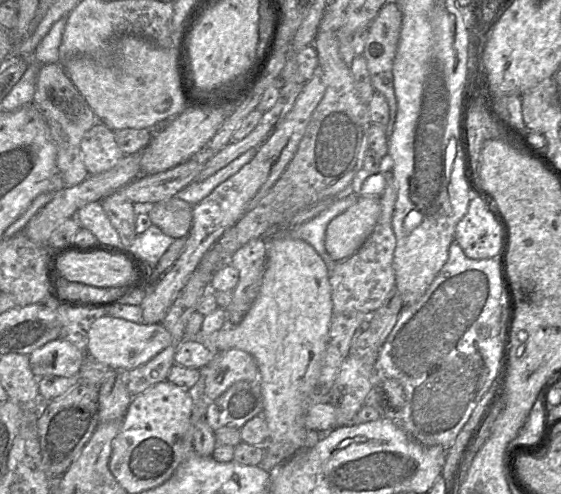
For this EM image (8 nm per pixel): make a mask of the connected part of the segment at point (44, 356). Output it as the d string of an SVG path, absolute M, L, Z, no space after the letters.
M56 339L34 350L28 357L36 378L49 375L70 377L79 373L87 352L67 340Z

